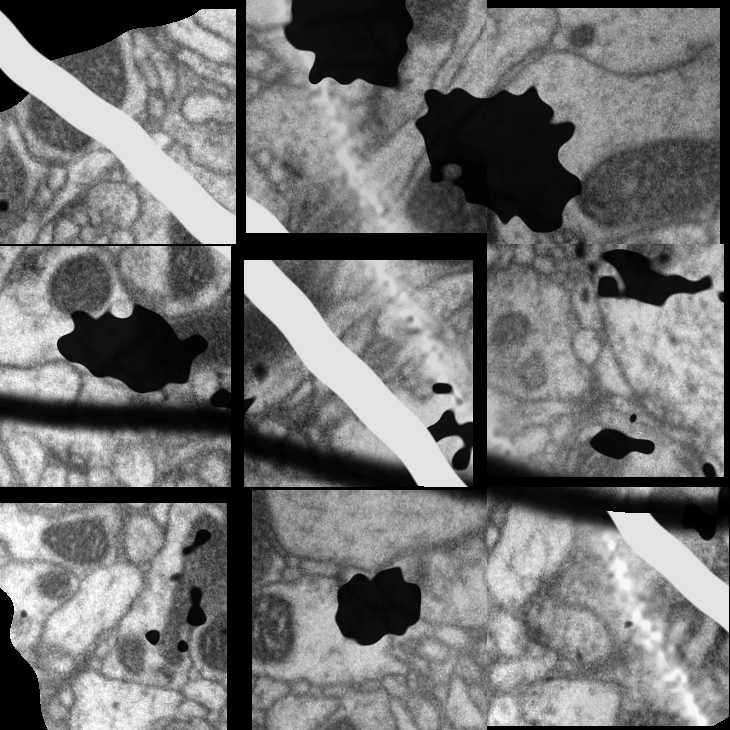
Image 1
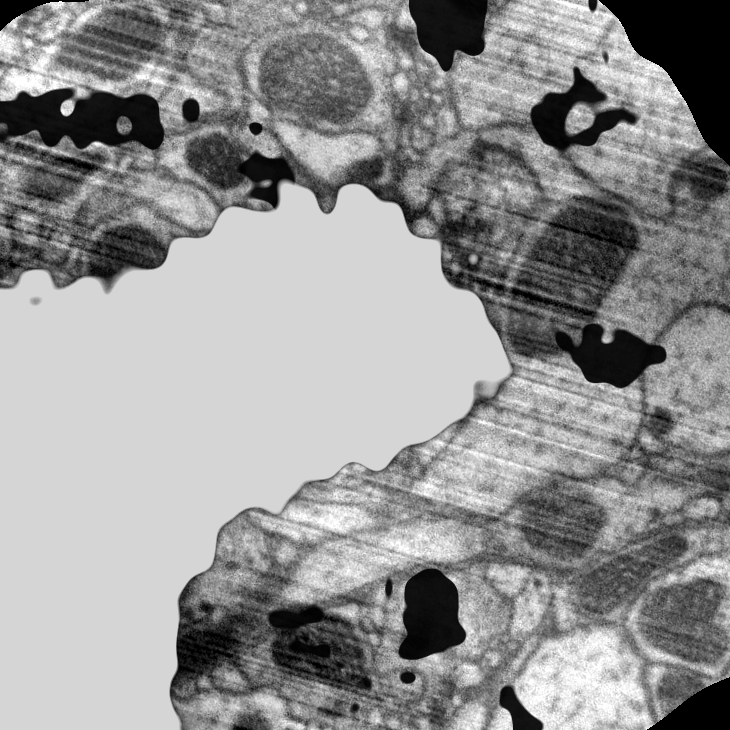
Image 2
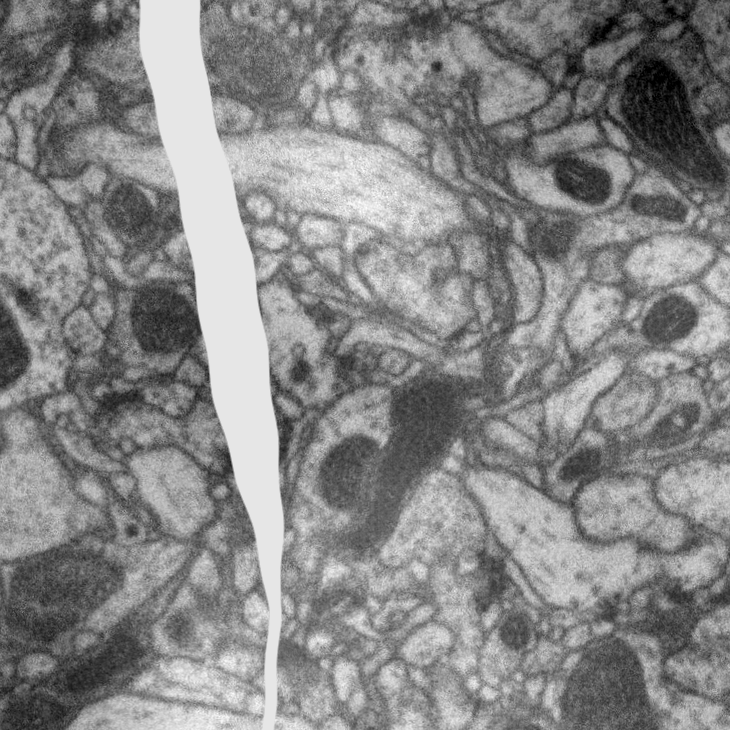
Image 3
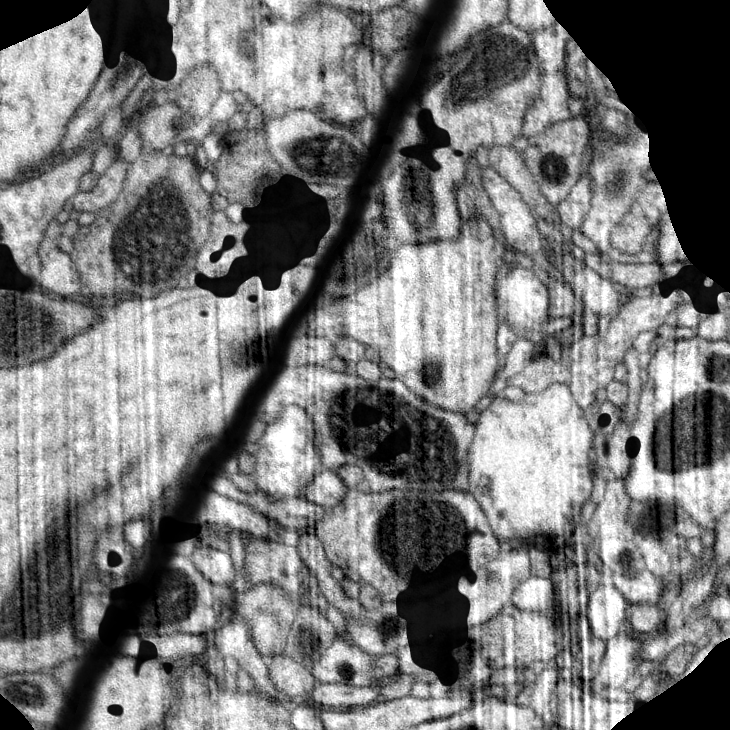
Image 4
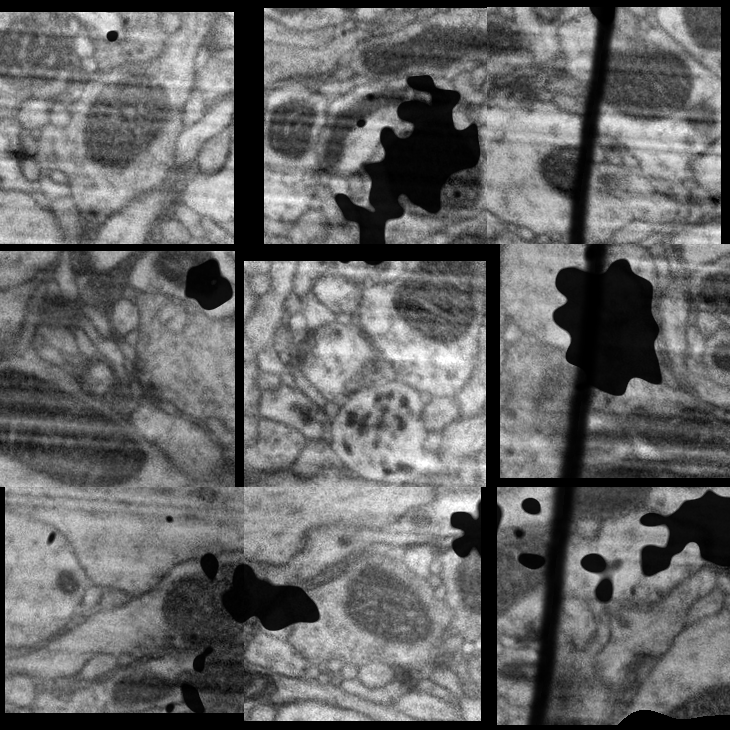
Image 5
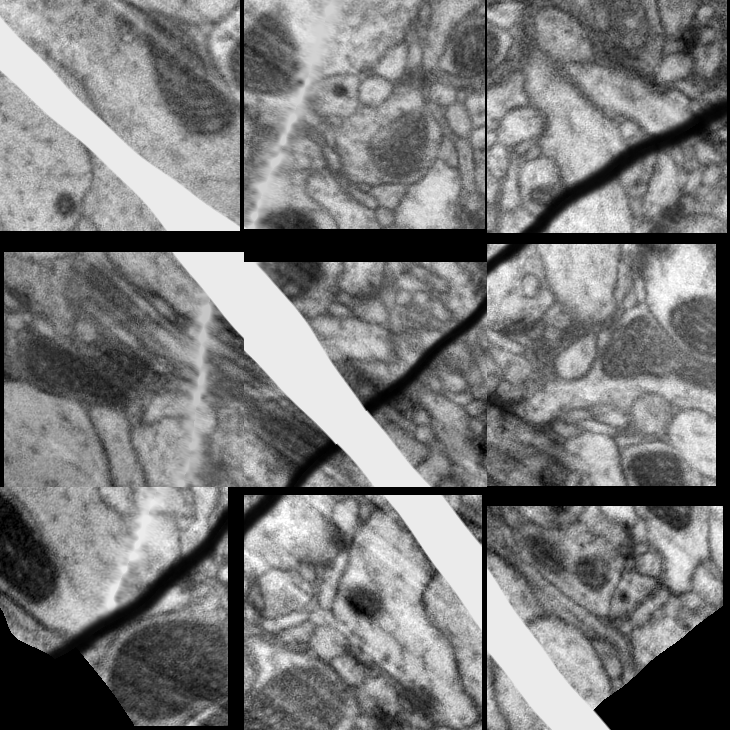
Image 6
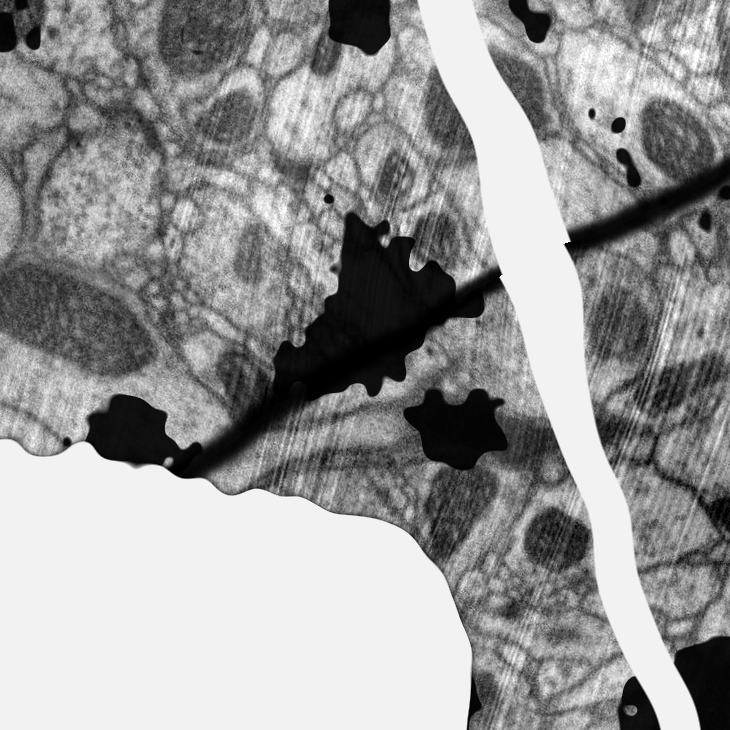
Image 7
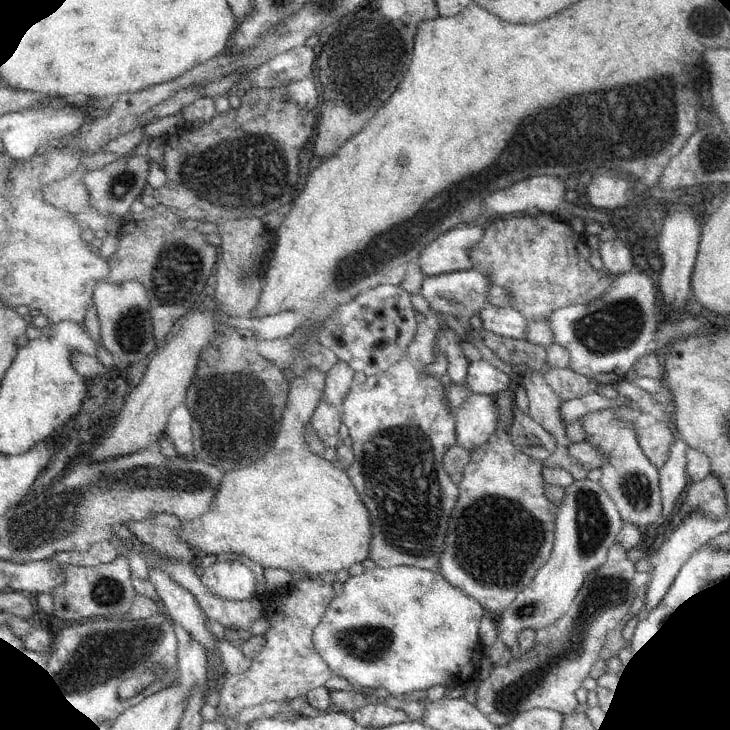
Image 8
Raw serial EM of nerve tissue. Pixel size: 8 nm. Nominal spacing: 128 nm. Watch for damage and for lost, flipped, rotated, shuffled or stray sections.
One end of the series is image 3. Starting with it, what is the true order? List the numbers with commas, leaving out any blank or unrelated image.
3, 6, 1, 7, 2, 5, 8, 4

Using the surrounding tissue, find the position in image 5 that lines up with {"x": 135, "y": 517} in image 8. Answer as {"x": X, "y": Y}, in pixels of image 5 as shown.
{"x": 656, "y": 392}

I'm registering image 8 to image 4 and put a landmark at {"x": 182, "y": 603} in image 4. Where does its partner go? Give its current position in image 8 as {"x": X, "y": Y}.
{"x": 617, "y": 336}

